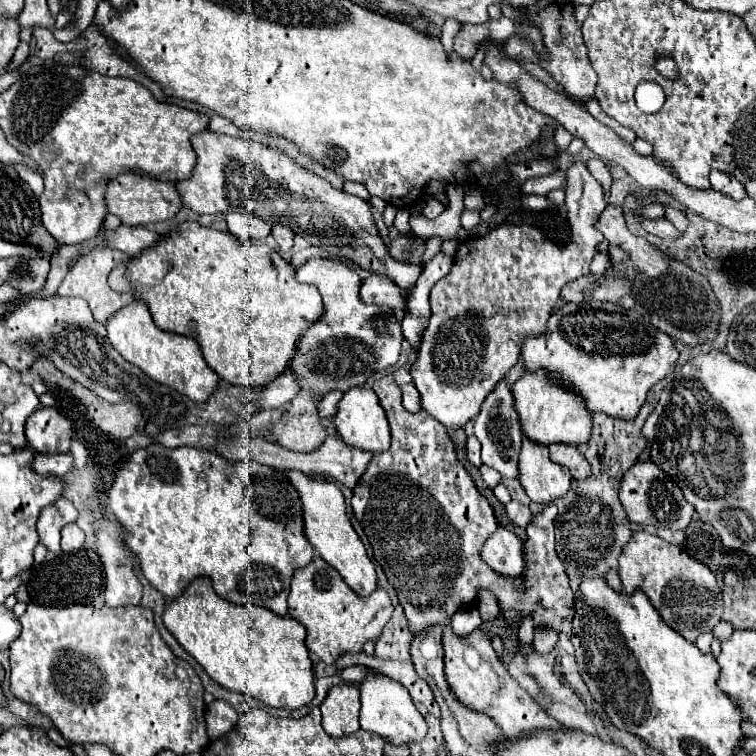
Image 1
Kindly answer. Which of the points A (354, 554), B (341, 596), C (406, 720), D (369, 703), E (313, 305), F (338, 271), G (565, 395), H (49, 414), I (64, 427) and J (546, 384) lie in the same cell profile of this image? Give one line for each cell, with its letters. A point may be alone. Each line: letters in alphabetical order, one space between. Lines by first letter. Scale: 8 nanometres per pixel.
A
B
C D
E
F
G J
H I

